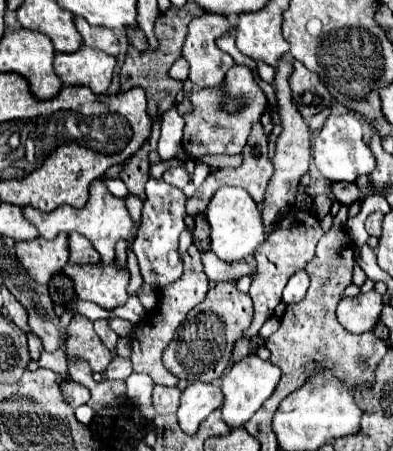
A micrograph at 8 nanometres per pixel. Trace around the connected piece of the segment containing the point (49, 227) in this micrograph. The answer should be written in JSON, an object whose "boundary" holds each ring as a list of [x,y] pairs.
{"boundary":[[[96,179],[92,183],[92,195],[88,199],[88,203],[82,209],[74,209],[70,205],[60,205],[56,207],[52,213],[38,213],[38,209],[28,209],[24,207],[24,217],[38,229],[38,233],[44,239],[52,239],[56,233],[64,231],[64,233],[72,233],[78,231],[80,235],[84,235],[94,249],[100,253],[102,263],[108,265],[114,261],[114,245],[118,239],[130,239],[134,233],[134,221],[126,209],[126,201],[120,197],[114,197],[102,179]]]}

